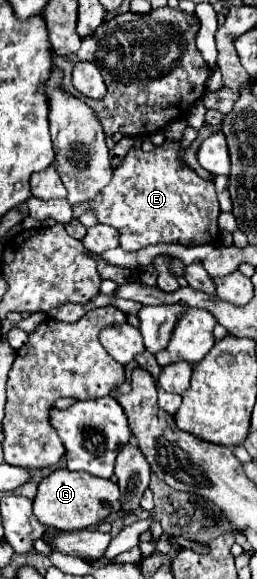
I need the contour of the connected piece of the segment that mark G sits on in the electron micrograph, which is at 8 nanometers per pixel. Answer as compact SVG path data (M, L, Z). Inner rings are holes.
M55 469L49 477L41 481L37 497L33 501L33 513L47 527L55 527L59 531L75 531L89 525L99 525L113 511L119 511L121 509L119 497L121 497L119 485L113 483L111 479L93 477L91 473L85 471Z

